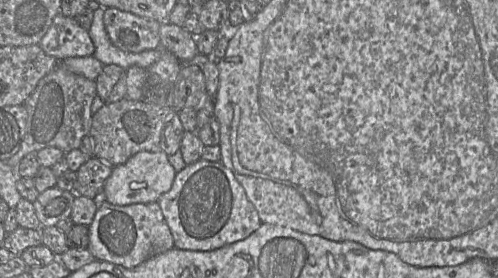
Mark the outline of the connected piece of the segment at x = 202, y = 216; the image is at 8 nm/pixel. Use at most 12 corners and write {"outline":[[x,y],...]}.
{"outline":[[199,159],[158,199],[184,250],[211,251],[262,224],[234,174]]}

